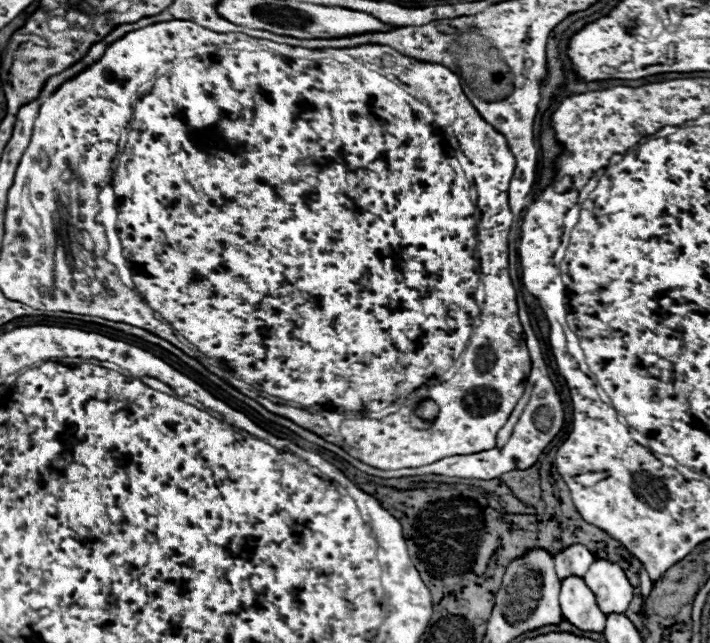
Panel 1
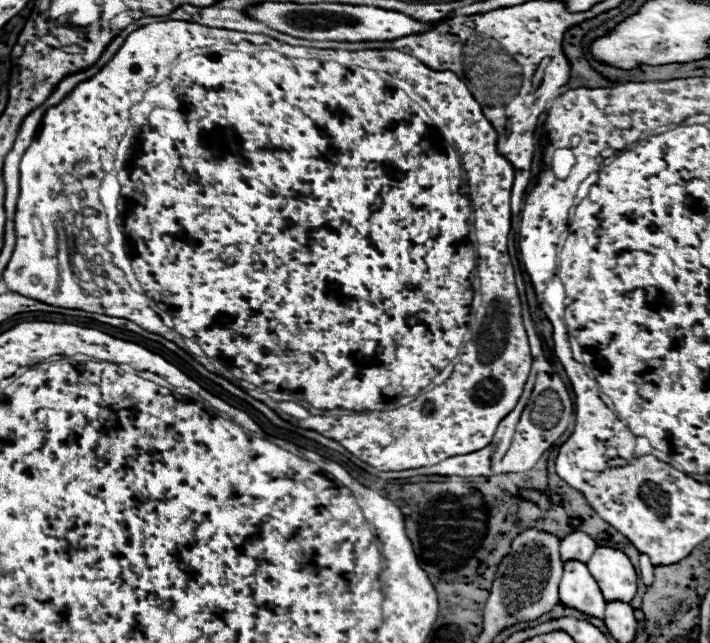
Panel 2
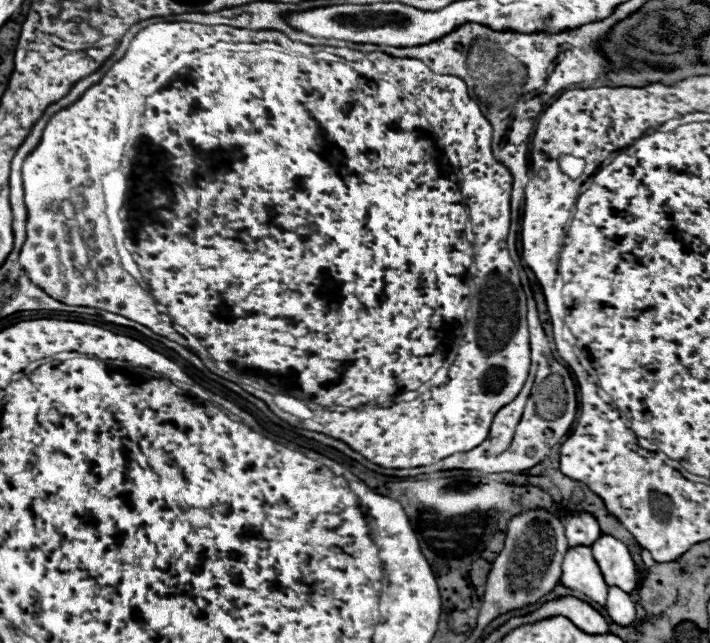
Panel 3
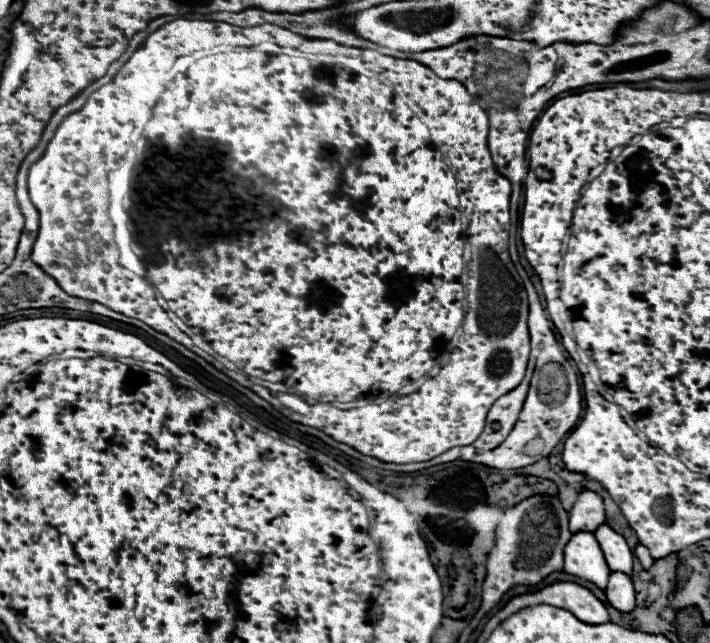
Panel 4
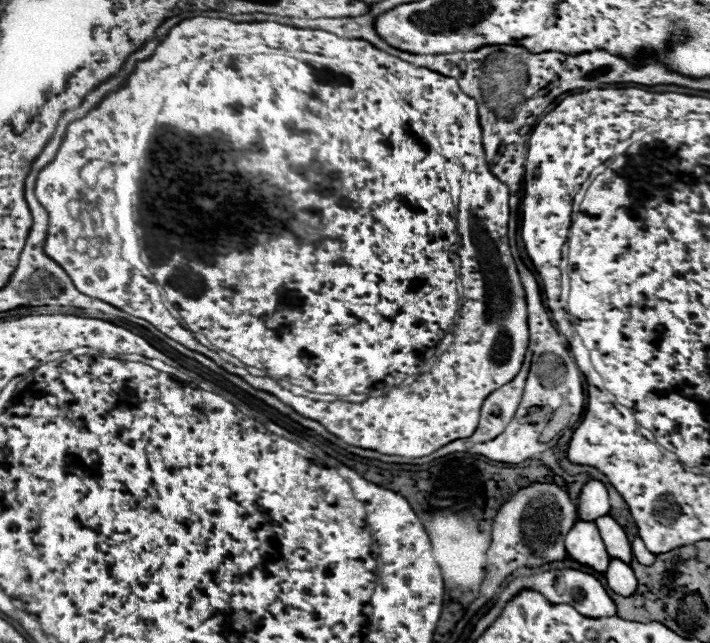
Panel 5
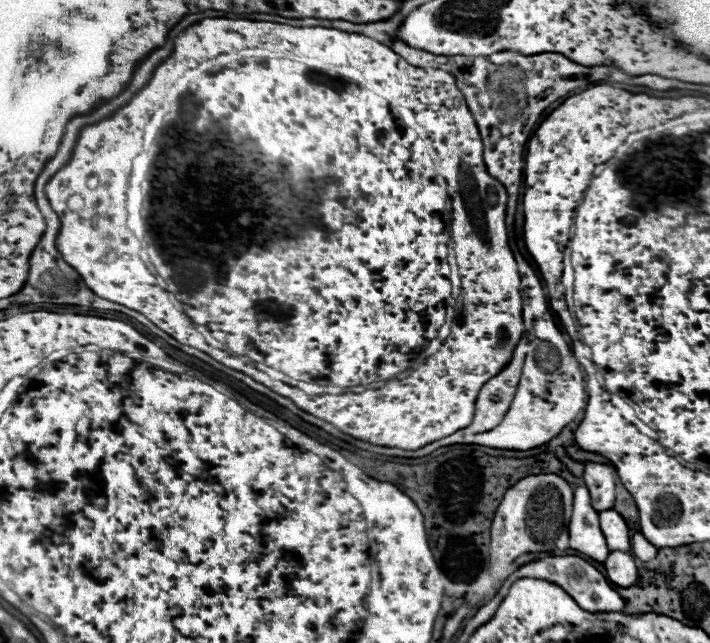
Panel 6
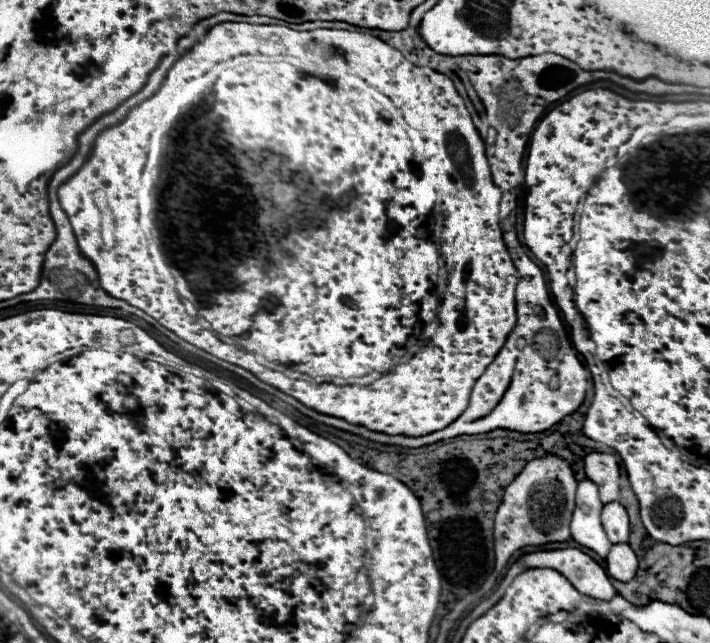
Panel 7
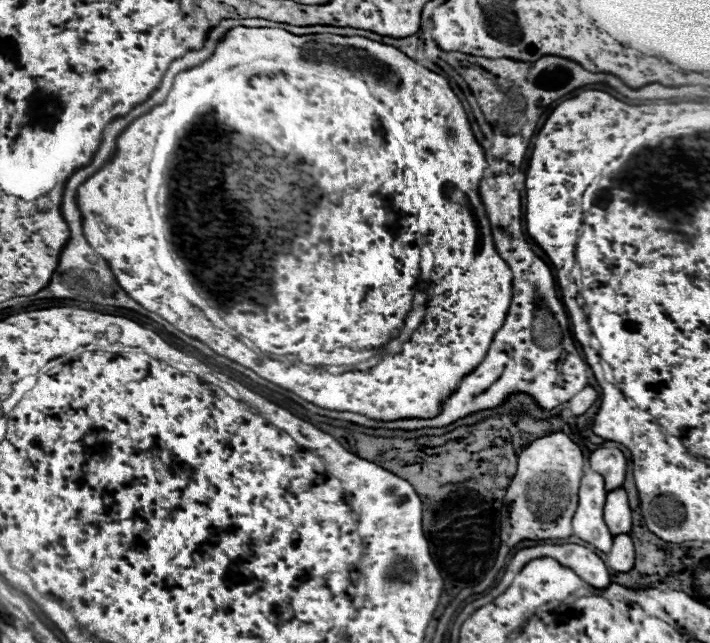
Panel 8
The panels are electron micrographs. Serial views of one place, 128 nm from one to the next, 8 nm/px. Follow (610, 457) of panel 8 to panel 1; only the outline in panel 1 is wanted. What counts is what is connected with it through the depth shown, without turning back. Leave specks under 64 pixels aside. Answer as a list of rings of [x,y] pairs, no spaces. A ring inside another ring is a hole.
[[[570,544],[554,558],[554,564],[556,564],[558,576],[562,576],[562,580],[564,580],[570,574],[584,576],[588,572],[592,560],[594,560],[594,554],[584,544]]]

